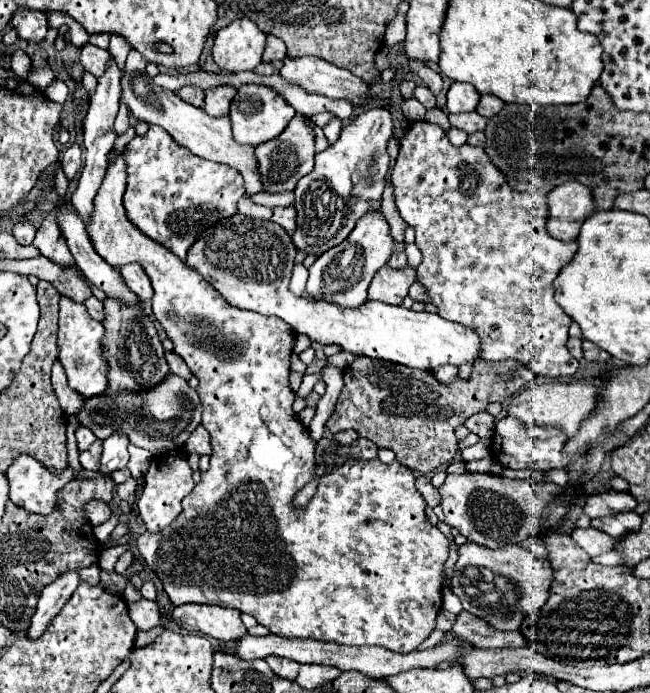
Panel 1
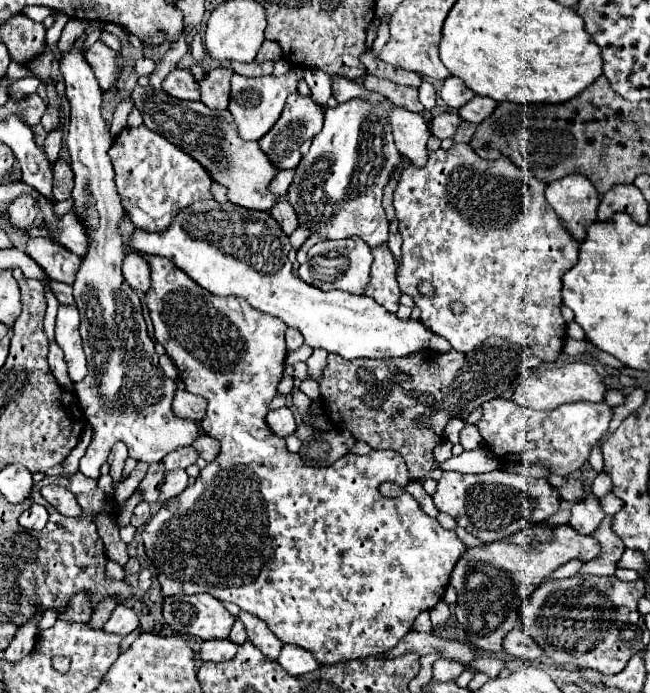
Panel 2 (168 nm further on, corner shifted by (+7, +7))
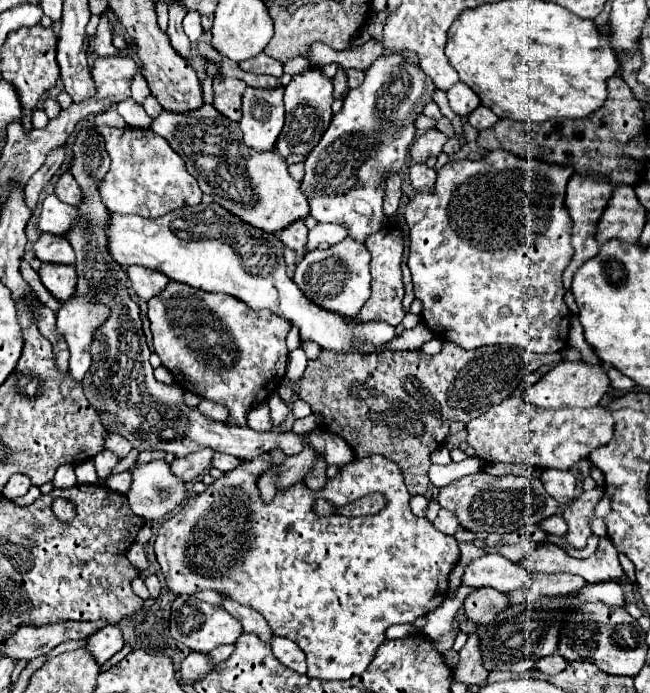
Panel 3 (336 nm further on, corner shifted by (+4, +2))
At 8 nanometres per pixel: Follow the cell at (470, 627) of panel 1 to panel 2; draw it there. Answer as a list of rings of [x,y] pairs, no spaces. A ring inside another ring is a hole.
[[[512,629],[508,633],[508,637],[504,639],[504,651],[516,657],[526,657],[526,659],[538,659],[542,655],[540,645],[522,629]]]

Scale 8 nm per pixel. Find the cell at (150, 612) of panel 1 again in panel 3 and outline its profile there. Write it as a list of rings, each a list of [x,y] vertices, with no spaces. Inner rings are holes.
[[[107,624],[105,628],[101,628],[99,632],[95,632],[89,642],[87,642],[87,650],[97,658],[99,664],[103,664],[105,660],[109,660],[113,654],[117,654],[123,648],[123,634],[119,630],[119,626],[115,624]]]

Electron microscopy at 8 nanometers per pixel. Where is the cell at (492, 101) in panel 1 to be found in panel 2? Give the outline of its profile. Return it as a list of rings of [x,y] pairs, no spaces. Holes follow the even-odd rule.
[[[476,95],[472,101],[468,101],[464,107],[458,109],[458,115],[470,123],[480,123],[486,117],[490,117],[490,113],[496,109],[498,103],[494,103],[494,99],[490,97],[480,97]]]

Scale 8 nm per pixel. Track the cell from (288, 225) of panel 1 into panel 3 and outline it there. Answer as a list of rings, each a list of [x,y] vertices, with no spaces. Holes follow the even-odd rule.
[[[295,220],[295,222],[291,222],[289,226],[285,226],[285,228],[281,230],[281,234],[277,234],[277,236],[281,238],[281,242],[283,242],[287,248],[291,248],[291,250],[295,250],[295,252],[303,252],[303,246],[305,246],[305,242],[307,242],[307,228],[305,228],[303,220]]]

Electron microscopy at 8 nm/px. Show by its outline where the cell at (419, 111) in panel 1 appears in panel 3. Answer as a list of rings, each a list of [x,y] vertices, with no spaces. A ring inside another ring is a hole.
[[[415,162],[409,168],[409,176],[411,176],[411,184],[415,190],[431,190],[437,172],[429,168],[425,162]]]

